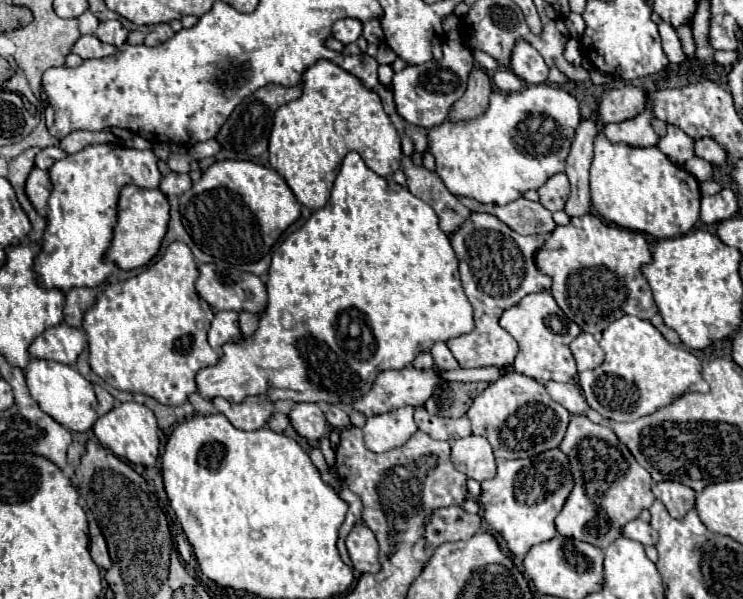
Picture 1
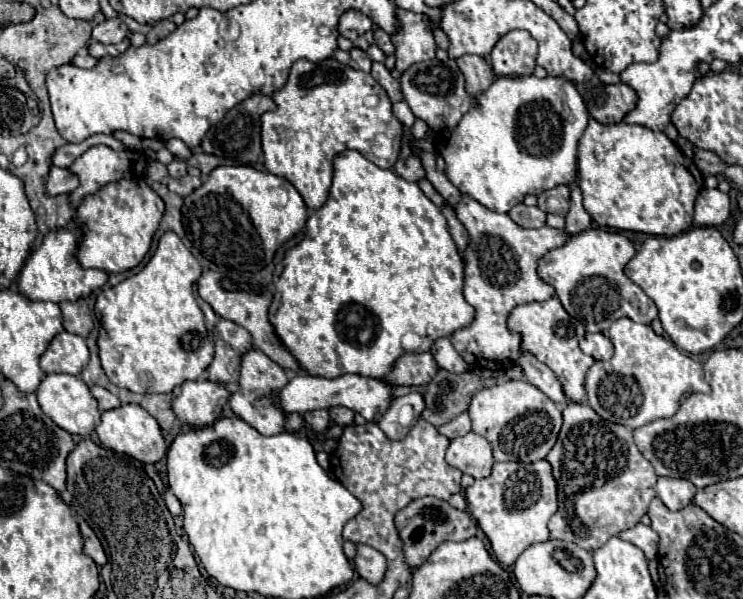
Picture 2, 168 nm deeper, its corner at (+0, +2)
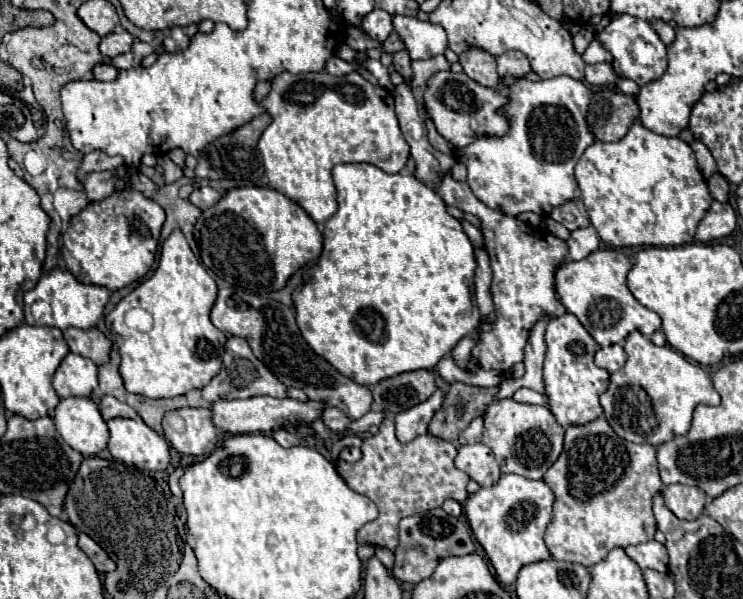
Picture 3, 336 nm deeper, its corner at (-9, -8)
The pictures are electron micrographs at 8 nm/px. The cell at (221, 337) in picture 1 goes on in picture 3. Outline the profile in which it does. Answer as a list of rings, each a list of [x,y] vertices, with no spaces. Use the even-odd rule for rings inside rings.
[[[229,337],[227,339],[221,371],[211,379],[211,383],[207,387],[201,389],[203,399],[209,403],[215,403],[219,399],[249,399],[255,395],[287,397],[285,391],[287,391],[287,387],[283,383],[279,383],[279,379],[253,355],[249,343],[241,337]]]

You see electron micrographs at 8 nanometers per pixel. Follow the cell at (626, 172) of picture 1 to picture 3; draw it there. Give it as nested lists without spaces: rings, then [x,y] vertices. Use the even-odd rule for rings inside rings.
[[[633,123],[629,133],[615,141],[603,143],[595,141],[581,155],[575,177],[581,189],[581,199],[587,207],[589,219],[597,229],[599,237],[611,247],[633,247],[633,245],[655,245],[655,247],[673,247],[685,245],[695,239],[699,221],[703,219],[713,197],[709,193],[707,181],[697,167],[695,153],[679,137],[661,137],[653,131],[647,131],[641,123]]]

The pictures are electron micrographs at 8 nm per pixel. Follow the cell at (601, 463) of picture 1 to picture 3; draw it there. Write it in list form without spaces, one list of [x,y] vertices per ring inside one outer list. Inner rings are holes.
[[[605,417],[589,421],[585,425],[569,425],[565,429],[565,447],[563,455],[543,477],[545,483],[555,491],[555,515],[547,527],[545,543],[549,553],[555,559],[577,561],[585,567],[591,567],[607,557],[615,547],[647,543],[655,535],[655,517],[651,511],[653,497],[663,491],[663,481],[659,477],[655,447],[647,443],[629,443],[615,435]]]

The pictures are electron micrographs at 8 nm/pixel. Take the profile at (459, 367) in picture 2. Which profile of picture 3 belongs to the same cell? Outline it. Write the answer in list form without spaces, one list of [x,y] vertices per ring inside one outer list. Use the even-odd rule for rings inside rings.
[[[475,333],[463,337],[455,349],[451,351],[451,359],[455,361],[455,365],[463,371],[469,371],[469,359],[471,359],[471,347],[475,345]]]

